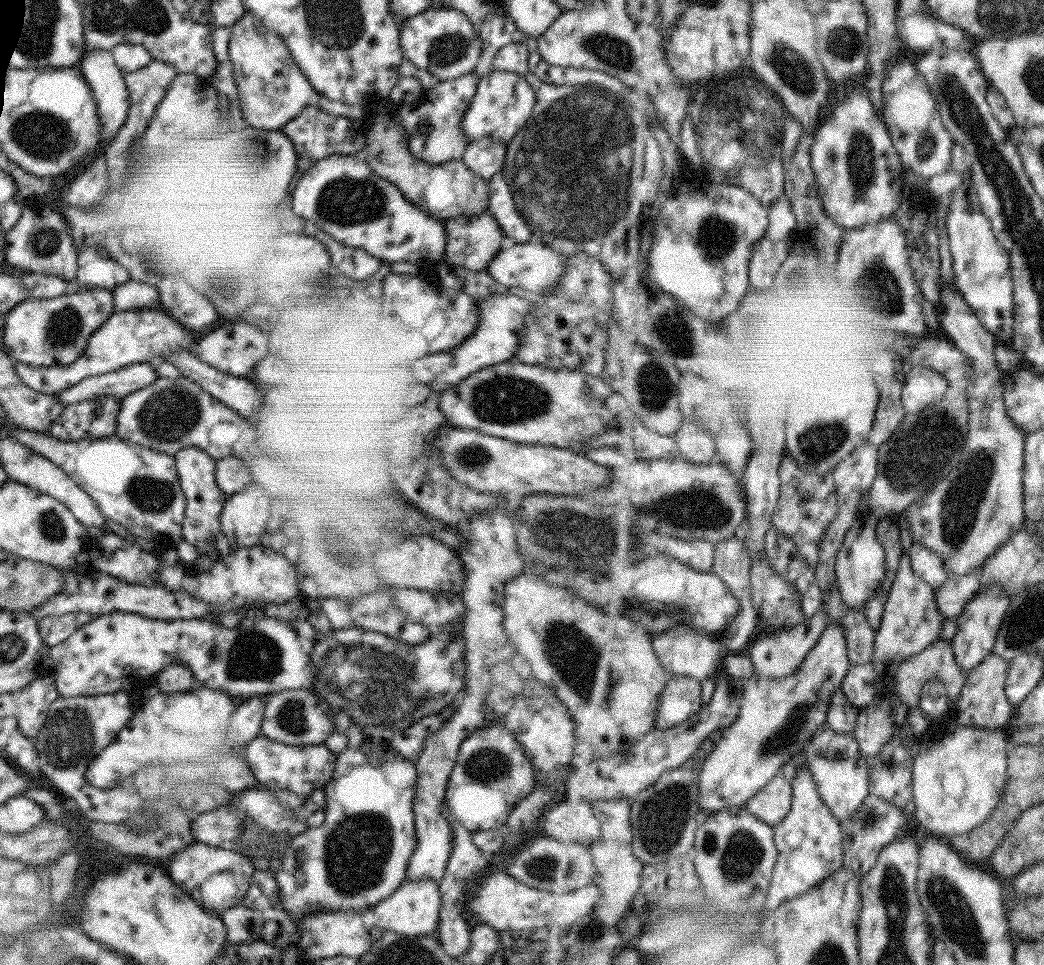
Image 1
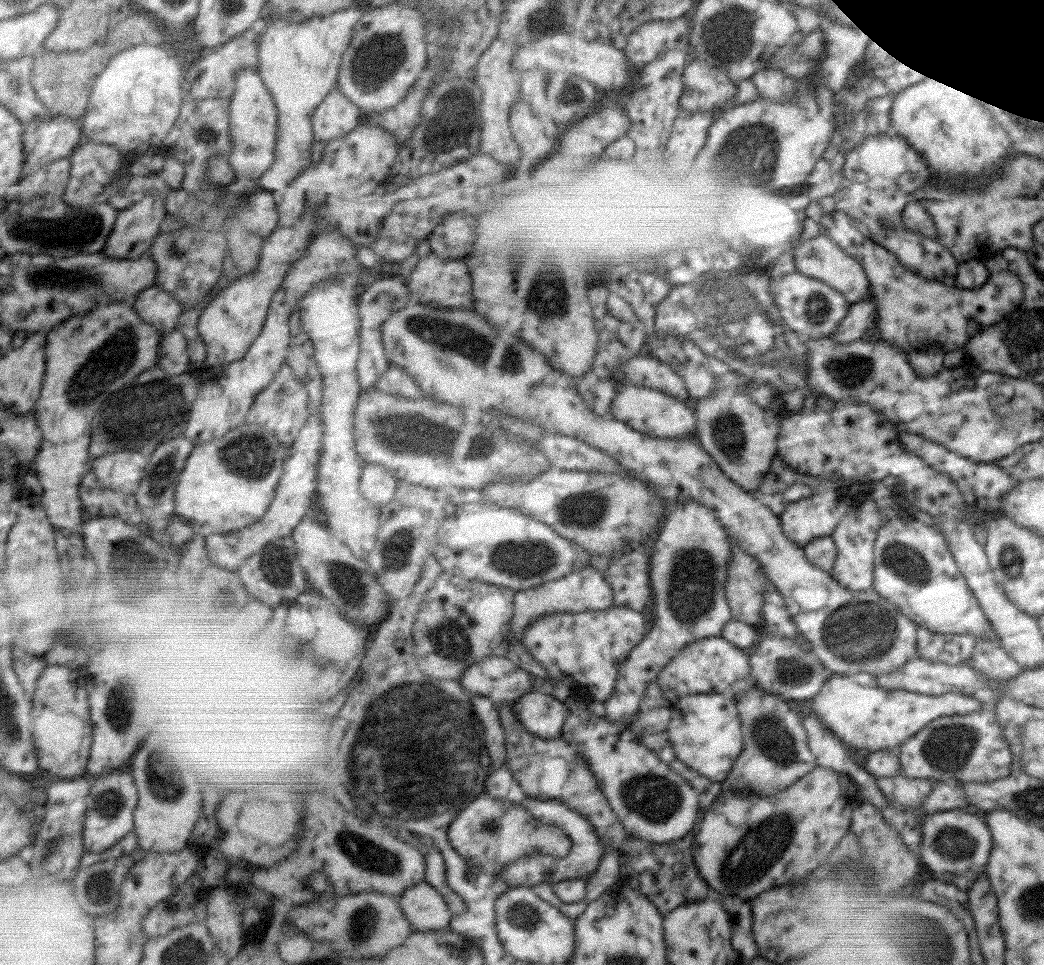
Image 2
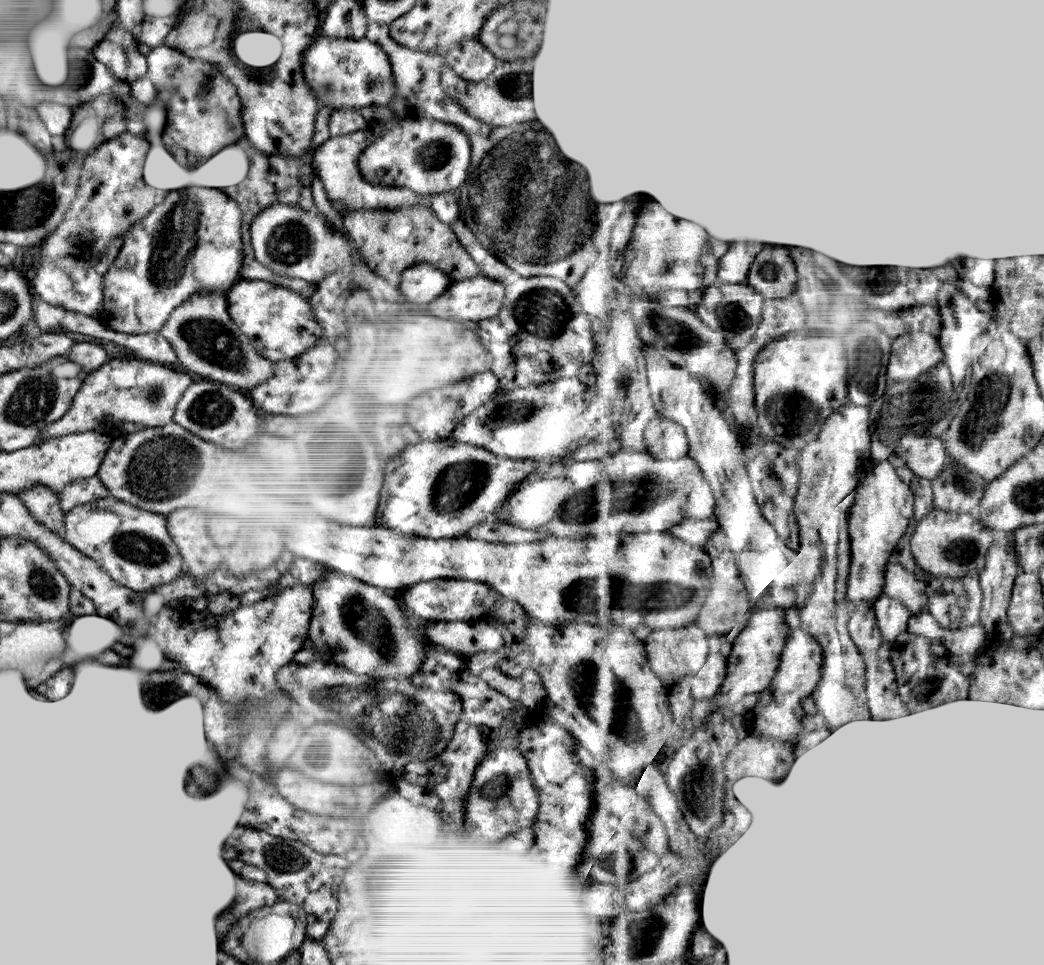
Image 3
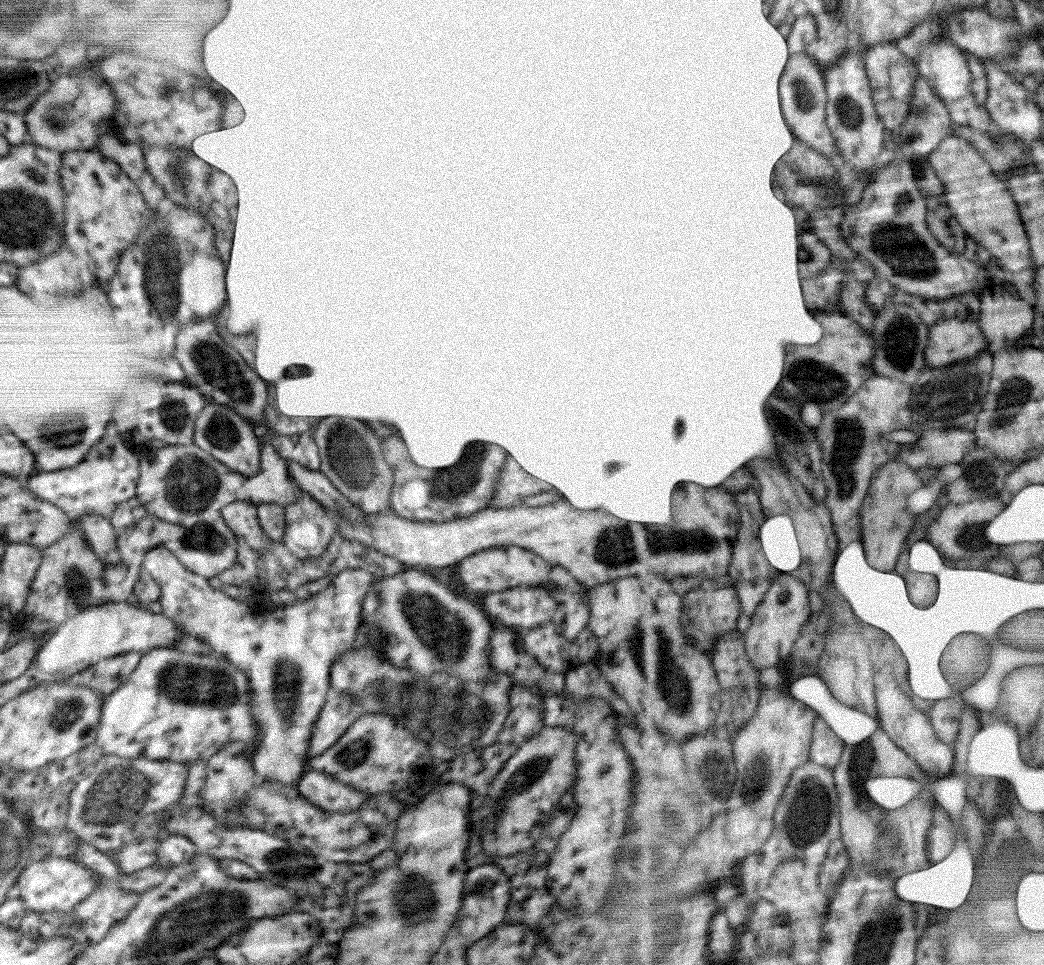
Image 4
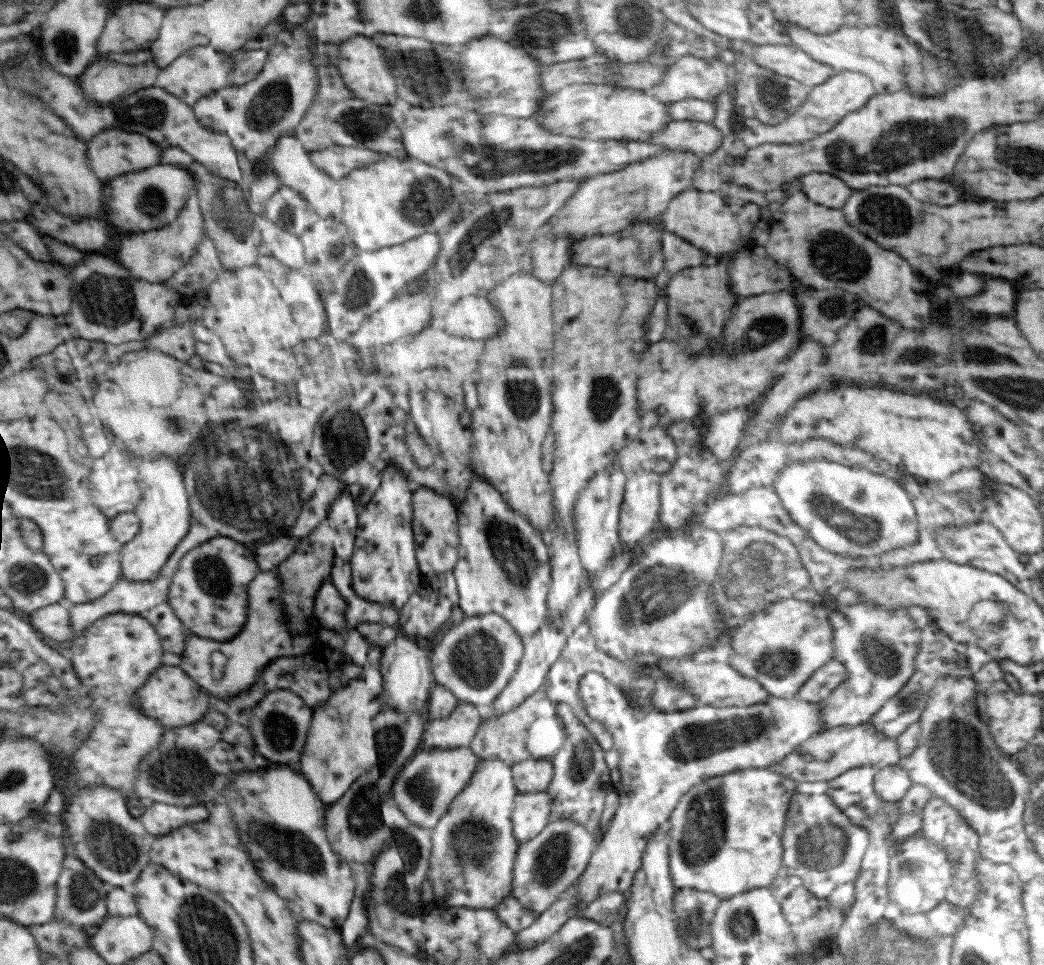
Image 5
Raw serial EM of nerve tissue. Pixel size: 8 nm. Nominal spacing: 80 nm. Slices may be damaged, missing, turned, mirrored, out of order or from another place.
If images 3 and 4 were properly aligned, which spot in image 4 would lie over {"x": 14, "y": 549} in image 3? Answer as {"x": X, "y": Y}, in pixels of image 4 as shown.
{"x": 59, "y": 561}

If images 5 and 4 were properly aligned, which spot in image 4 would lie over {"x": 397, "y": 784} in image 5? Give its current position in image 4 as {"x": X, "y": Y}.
{"x": 219, "y": 409}

